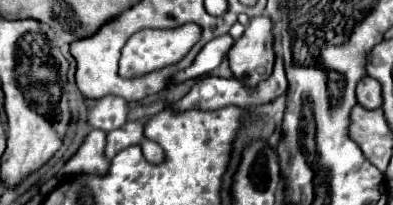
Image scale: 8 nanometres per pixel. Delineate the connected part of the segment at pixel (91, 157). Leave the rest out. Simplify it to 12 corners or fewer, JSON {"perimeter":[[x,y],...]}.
{"perimeter":[[89,132],[61,168],[69,174],[105,174],[105,134]]}

